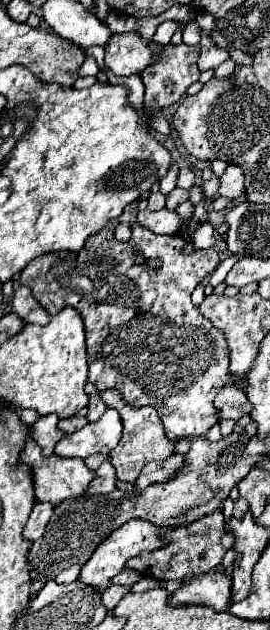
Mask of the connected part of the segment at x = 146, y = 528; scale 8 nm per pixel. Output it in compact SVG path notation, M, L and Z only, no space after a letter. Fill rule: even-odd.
M129 519L127 523L123 523L117 531L113 531L113 535L109 535L99 547L97 551L93 551L93 555L87 559L87 563L83 565L81 569L81 575L79 575L79 581L85 583L85 585L91 585L99 591L107 589L111 585L111 579L125 567L127 559L139 555L141 551L153 551L157 547L163 547L165 541L159 537L159 533L165 531L161 527L155 527L147 521L141 521L141 519Z

